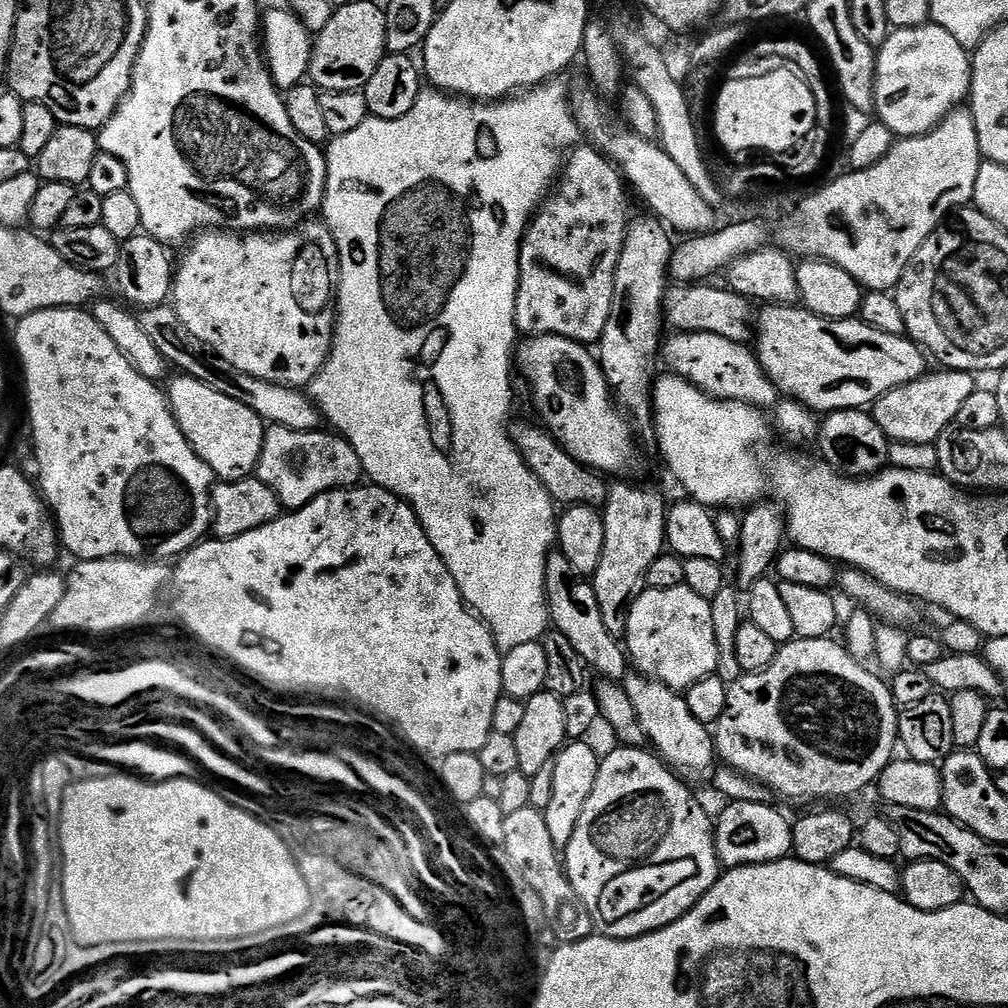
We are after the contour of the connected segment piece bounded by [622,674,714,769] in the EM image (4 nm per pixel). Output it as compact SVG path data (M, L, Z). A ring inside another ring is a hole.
M639 674L625 675L622 687L624 693L628 695L629 702L634 706L636 716L640 719L645 737L650 744L652 740L651 747L669 765L677 769L704 768L711 760L714 760L714 740L709 729L702 722L698 722L694 714L690 714L683 695L679 691L667 688L657 680L649 680Z

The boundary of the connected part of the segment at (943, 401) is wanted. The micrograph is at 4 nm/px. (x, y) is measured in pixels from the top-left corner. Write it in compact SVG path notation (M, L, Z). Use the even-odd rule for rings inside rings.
M936 370L933 376L925 374L908 385L898 386L876 401L874 415L878 426L892 442L935 444L938 437L953 427L958 410L962 410L962 402L976 392L976 380L977 377L970 372ZM919 388L924 389L916 392ZM928 388L940 388L940 392L931 392Z

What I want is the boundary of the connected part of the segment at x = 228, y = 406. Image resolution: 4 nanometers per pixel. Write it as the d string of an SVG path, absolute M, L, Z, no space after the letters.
M183 374L174 376L167 381L168 388L166 384L168 405L182 434L198 458L210 466L213 477L223 482L244 480L253 475L262 454L265 421L254 410L250 410L250 406L242 406L242 402L234 402L234 398L226 398L226 394L218 394L214 386L206 386L206 382L198 382L198 378Z

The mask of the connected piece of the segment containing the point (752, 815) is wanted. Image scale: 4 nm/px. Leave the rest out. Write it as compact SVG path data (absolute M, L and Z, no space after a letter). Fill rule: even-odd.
M733 800L725 803L724 809L720 812L720 817L717 815L714 820L714 835L716 837L716 855L719 856L721 865L728 868L743 868L745 864L769 864L775 860L783 860L792 852L792 824L787 820L782 813L776 808L771 808L771 803L765 802L759 804L758 802L742 802L741 800Z

